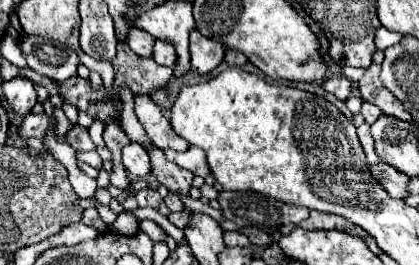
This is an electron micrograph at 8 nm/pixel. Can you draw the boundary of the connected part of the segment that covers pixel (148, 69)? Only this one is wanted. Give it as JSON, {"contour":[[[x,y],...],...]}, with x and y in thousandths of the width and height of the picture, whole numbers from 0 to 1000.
{"contour":[[[282,158],[282,204],[267,226],[272,249],[272,317],[267,332],[286,347],[286,332],[310,332],[320,362],[363,355],[401,317],[411,294],[411,257],[372,242],[363,219],[334,219],[305,189],[301,158]]]}

